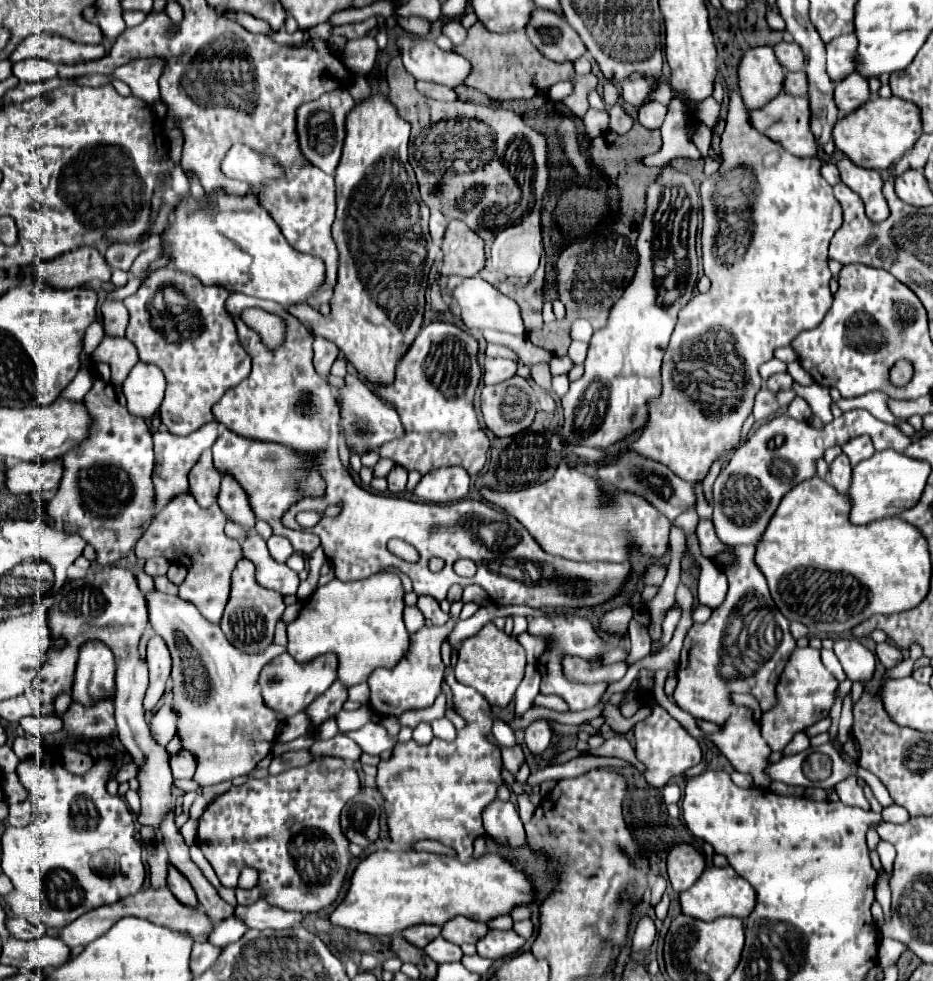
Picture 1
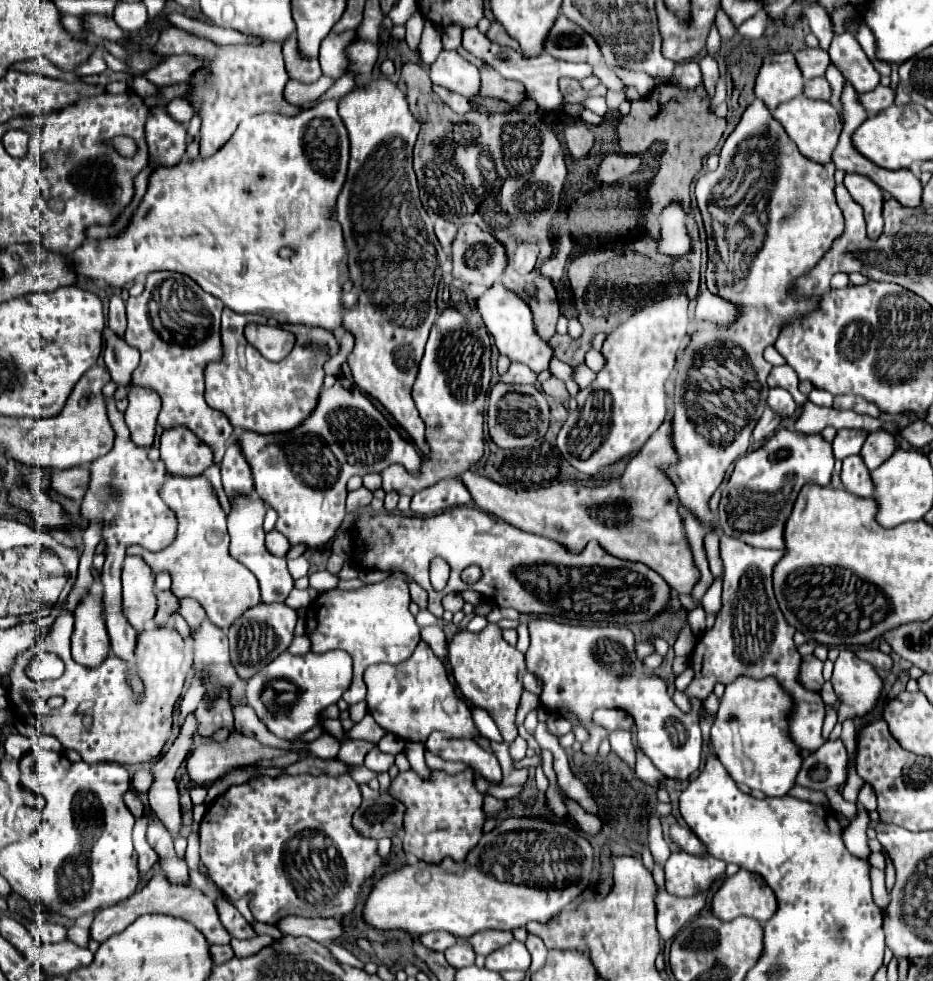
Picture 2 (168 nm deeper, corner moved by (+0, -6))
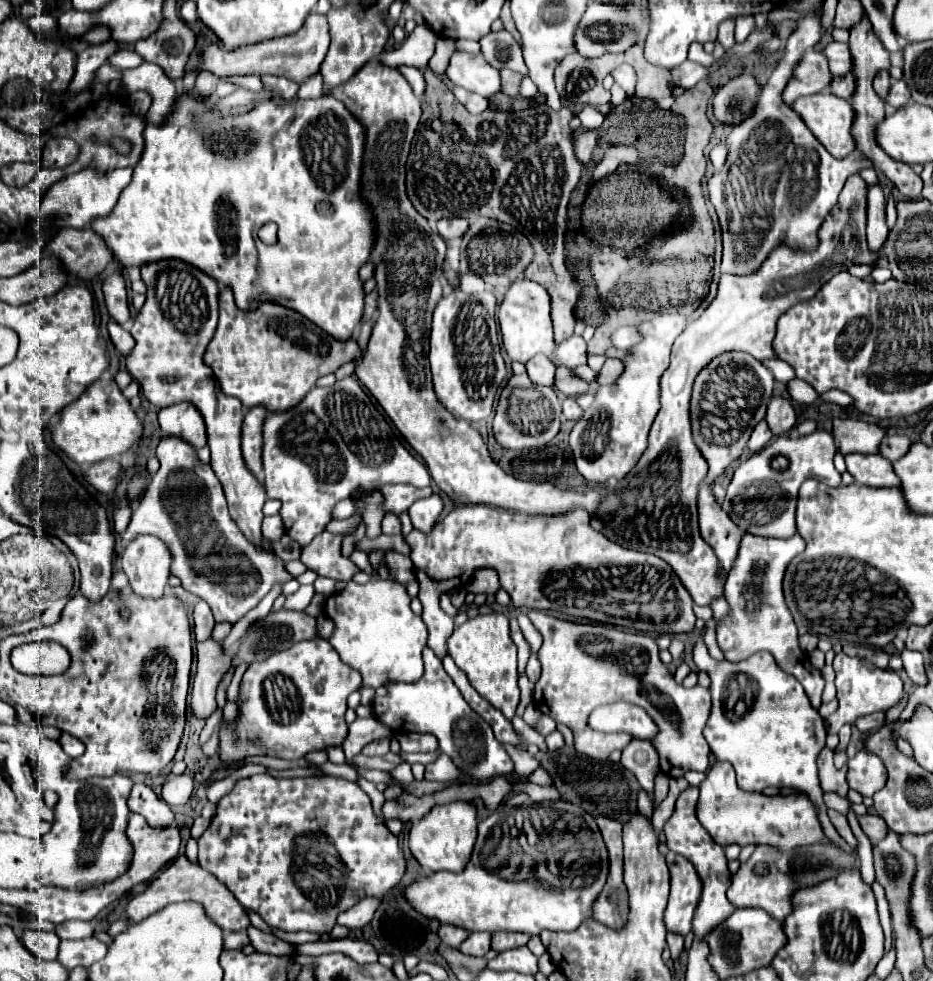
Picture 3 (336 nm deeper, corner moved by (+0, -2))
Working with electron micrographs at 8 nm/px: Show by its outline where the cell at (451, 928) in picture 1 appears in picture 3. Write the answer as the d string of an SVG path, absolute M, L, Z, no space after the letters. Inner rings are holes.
M499 931L493 935L493 949L495 951L507 951L507 949L515 949L515 947L523 947L527 945L527 941L531 939L531 935L523 933L505 933L505 931Z

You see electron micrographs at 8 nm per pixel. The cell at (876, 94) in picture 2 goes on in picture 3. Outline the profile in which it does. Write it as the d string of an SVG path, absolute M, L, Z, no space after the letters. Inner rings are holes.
M895 81L895 83L891 85L891 91L889 91L887 101L885 101L887 107L889 107L889 109L899 109L899 107L905 107L909 101L911 101L911 91L907 89L907 83Z

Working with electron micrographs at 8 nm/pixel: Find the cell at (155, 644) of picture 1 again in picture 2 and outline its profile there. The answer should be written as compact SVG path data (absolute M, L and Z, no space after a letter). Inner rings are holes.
M57 611L57 619L55 619L55 627L51 627L51 633L47 635L47 639L41 639L37 643L35 649L25 651L17 661L15 667L11 671L11 693L9 697L13 699L13 691L19 691L23 697L29 697L35 705L35 715L37 715L37 727L47 733L53 735L65 749L75 749L85 763L103 763L103 761L115 761L121 765L129 765L129 763L147 763L153 761L161 755L161 749L169 737L171 725L173 725L173 707L181 695L183 689L183 669L185 669L185 641L183 637L175 631L175 629L149 629L143 631L139 635L137 641L137 669L139 675L145 683L145 699L143 703L128 703L128 690L131 690L126 678L126 671L130 664L117 659L114 655L107 657L107 661L103 663L103 667L97 669L83 669L79 663L75 663L71 659L71 633L73 633L73 615L67 611ZM39 651L47 651L47 653L55 653L59 659L63 659L65 663L65 675L55 679L55 681L31 681L31 677L27 675L27 669L33 661L33 657ZM51 695L61 695L65 697L65 705L59 709L49 709L47 707L47 699Z

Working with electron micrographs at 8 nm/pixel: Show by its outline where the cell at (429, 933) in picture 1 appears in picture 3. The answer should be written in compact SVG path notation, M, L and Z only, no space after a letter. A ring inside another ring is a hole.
M441 925L439 927L439 937L445 945L451 945L451 947L459 947L465 939L467 939L469 931L461 929L461 927L451 927L451 925Z

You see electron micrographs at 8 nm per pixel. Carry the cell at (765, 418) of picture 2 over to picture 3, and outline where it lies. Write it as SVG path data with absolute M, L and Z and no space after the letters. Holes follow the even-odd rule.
M761 421L755 429L753 429L753 433L751 433L751 439L749 439L749 443L747 443L747 447L749 447L749 451L761 451L767 443L771 443L773 441L773 433L771 433L771 429L767 427L767 421Z

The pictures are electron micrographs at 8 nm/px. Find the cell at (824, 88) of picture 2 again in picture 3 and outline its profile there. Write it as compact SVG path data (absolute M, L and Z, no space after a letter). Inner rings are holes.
M843 75L843 77L835 77L833 79L833 83L831 83L831 87L829 87L829 91L831 93L835 93L837 97L843 97L843 99L847 99L847 101L851 101L851 97L853 97L853 91L855 91L855 79L853 79L855 75Z

